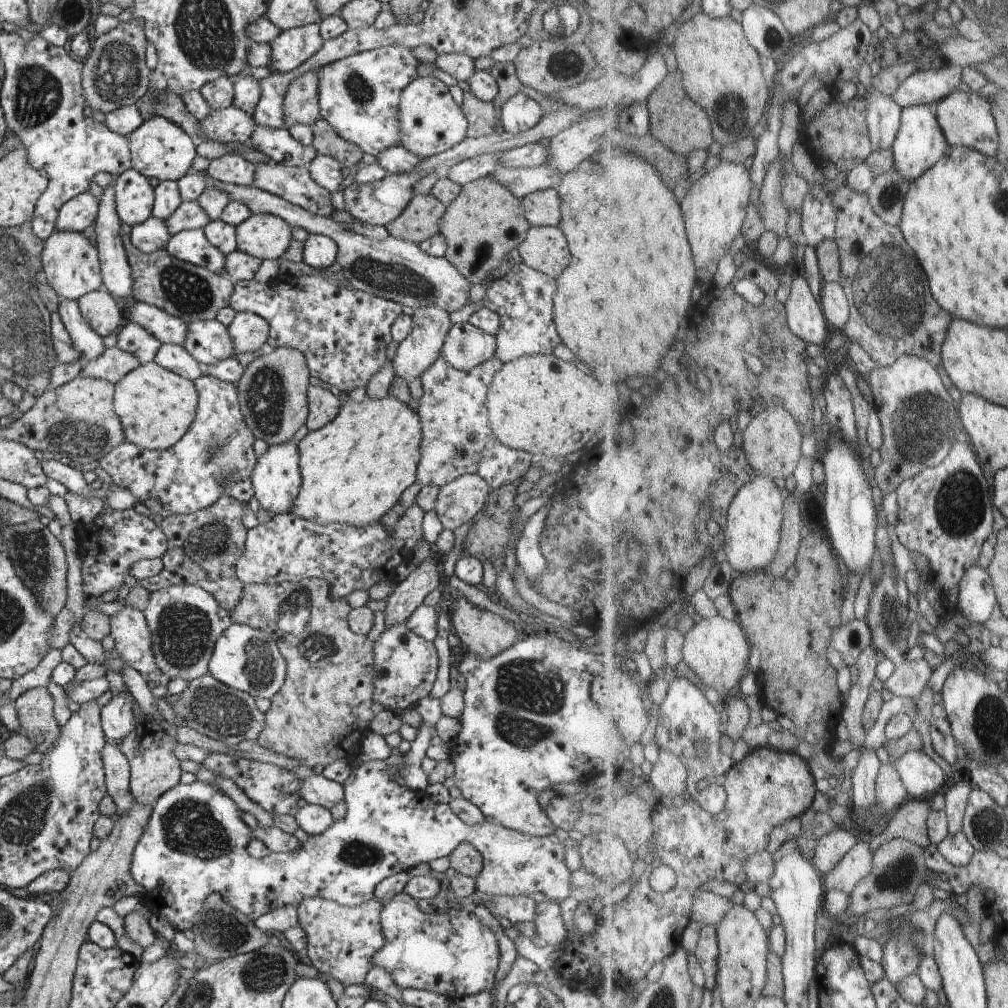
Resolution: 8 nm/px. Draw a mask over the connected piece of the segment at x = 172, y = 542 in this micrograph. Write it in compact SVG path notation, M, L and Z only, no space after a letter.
M222 495L210 508L190 514L164 517L161 529L167 538L167 551L161 561L163 569L158 575L138 581L126 575L126 588L141 586L148 592L156 592L172 585L196 584L207 590L228 612L238 606L244 584L235 574L235 562L245 549L247 529L243 523L243 508L246 504Z

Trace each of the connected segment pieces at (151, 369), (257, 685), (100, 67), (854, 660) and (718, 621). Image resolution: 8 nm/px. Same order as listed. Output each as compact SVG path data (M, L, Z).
M152 361L138 365L115 384L113 409L121 420L127 442L142 449L164 450L178 442L190 428L197 400L193 381Z
M232 623L216 639L209 660L209 673L230 688L247 692L254 698L271 699L284 684L287 660L263 630L244 623Z
M134 18L97 36L94 48L83 60L81 83L86 105L107 115L113 110L130 105L130 102L137 103L147 93L151 75L145 61L147 43L143 26Z
M853 619L847 624L841 624L838 632L832 632L832 634L834 634L832 636L832 646L841 654L843 662L848 667L854 666L854 664L857 665L864 650L875 644L872 625L864 619Z
M718 615L703 619L686 637L687 664L700 676L705 686L718 690L724 697L731 697L750 671L748 666L753 644L748 639L746 629L740 622Z

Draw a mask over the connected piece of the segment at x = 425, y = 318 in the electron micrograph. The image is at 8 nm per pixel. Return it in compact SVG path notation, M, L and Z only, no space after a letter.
M428 305L414 309L411 316L413 327L410 334L399 344L395 357L390 360L393 364L394 372L402 377L406 382L420 377L421 374L441 356L441 348L453 325L450 321L449 312L436 305Z

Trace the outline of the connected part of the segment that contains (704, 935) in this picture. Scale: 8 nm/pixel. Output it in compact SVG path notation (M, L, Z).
M706 925L701 927L699 946L696 954L702 959L707 972L707 989L716 990L719 985L721 942L719 926Z

